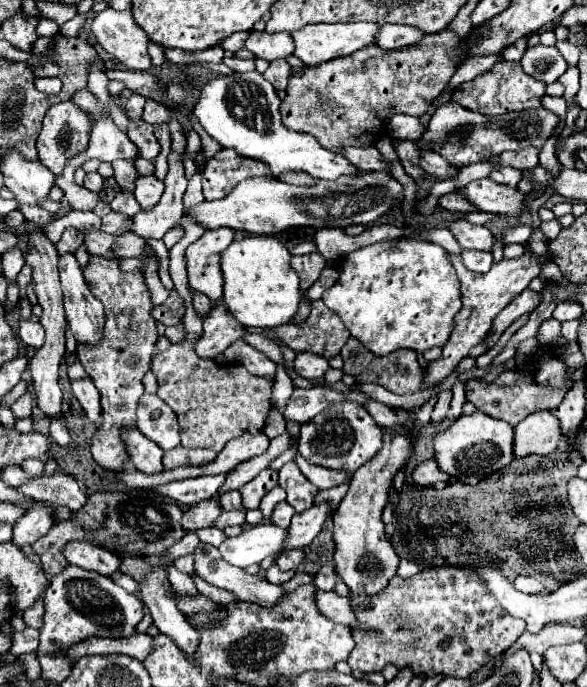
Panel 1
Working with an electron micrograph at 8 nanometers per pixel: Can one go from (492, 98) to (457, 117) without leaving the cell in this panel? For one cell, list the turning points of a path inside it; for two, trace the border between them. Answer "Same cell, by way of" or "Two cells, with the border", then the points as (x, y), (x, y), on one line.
Two cells, with the border (452, 101), (459, 104), (462, 108), (483, 114), (489, 119), (494, 119), (496, 116), (503, 116), (513, 111), (541, 107)

